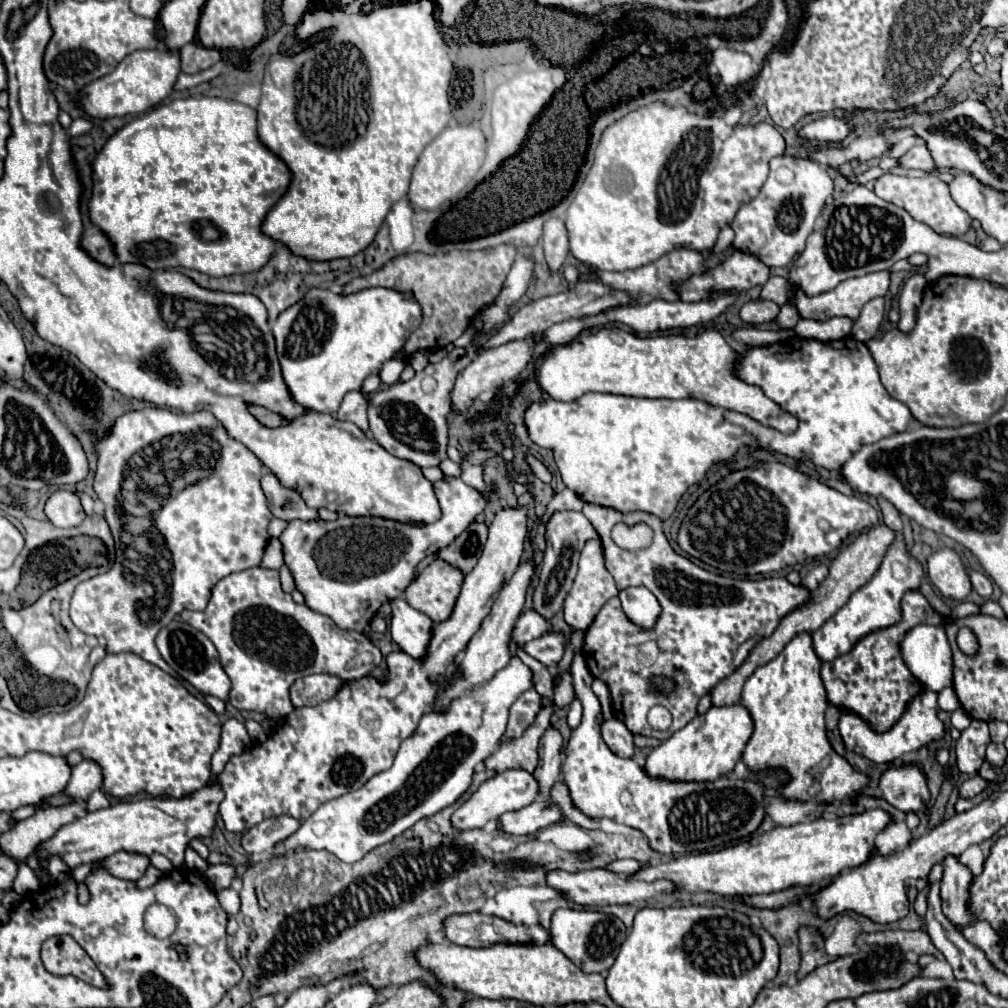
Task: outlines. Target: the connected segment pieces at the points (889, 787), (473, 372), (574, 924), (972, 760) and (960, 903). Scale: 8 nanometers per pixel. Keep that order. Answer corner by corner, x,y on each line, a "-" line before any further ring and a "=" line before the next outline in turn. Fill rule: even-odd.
917,766
891,768
879,782
883,798
903,812
919,812
929,804
929,788
=
527,338
527,340
509,342
509,344
503,344
499,348
491,348
491,350
485,350
483,354
479,354
479,358
475,358
457,376
457,382
455,382
453,390
451,390
451,408
453,408
453,412
465,414
475,398
479,398
481,394
489,394
497,386
503,386
509,380
513,380
527,366
527,362
533,360
533,348
535,348
535,340
=
559,908
559,910
555,910
555,914
551,918
549,934
551,934
551,944
557,950
561,950
583,972
605,974
607,968
611,968
611,964
615,962
615,956
619,954
623,940
627,938
627,928
619,918
615,918
611,914
=
971,720
971,726
961,732
961,738
957,740
957,766
965,774
975,774
983,760
985,760
985,748
991,742
987,722
983,720
=
947,856
943,864
945,864
943,884
941,884
943,914
957,930
965,926
973,926
977,918
969,908
969,888
973,882
971,872
955,856

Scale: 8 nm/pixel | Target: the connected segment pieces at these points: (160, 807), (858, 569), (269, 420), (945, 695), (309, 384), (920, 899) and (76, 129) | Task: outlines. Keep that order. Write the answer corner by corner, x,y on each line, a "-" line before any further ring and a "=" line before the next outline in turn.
215,782
211,788
205,786
189,798
143,798
137,802
121,802
105,810
89,812
87,816
59,828
49,840
37,846
35,852
39,858
39,868
35,868
35,874
37,878
43,876
43,870
49,866
51,856
59,856
69,868
75,868
79,864
111,856
119,850
143,856
159,852
167,856
175,868
183,868
183,848
193,838
211,834
219,800
223,800
223,790
=
877,524
865,532
861,532
845,550
839,552
839,556
833,560
831,564
831,572
829,576
823,580
823,584
819,584
819,588
815,592
811,592
811,600
807,604
803,604
801,608
793,610
791,614
787,614
779,628
773,632
773,636
769,638
763,638
749,654
749,658
727,678
723,678
711,692
711,706
731,706
731,704
737,704
739,698
741,698
741,688
745,684
745,680
763,664
771,662
795,636
803,634
803,632
815,632
817,628
821,628
821,624
825,620
829,620
841,606
847,604
847,600
851,598
851,594
855,590
859,590
863,584
867,584
871,580
871,576
877,572
883,556
887,554
889,546
893,544
895,540
895,532
885,526
885,524
=
249,406
251,408
251,414
259,416
259,422
267,424
267,426
279,426
279,424
285,424
285,420
281,416
275,416
273,412
267,412
265,408
259,408
259,406
=
943,688
943,692
939,692
939,700
941,700
941,710
945,710
945,712
953,712
961,706
953,688
=
311,288
299,302
283,310
273,326
277,340
277,356
283,368
283,378
291,388
295,402
309,410
335,414
343,396
351,390
361,390
363,380
379,374
385,360
391,360
407,342
411,332
421,324
421,306
411,292
397,292
393,288
365,288
355,294
333,294
331,290
=
927,885
922,891
919,892
916,900
913,903
916,913
924,917
927,912
927,894
929,892
929,885
=
80,117
75,119
68,129
68,134
70,136
80,136
81,134
86,134
93,127
93,122
85,117

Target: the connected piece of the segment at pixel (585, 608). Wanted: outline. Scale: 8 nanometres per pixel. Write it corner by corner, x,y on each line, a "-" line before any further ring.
599,538
587,540
583,552
581,552
581,560
579,560
579,572
577,578
573,582
571,592
565,598
565,620
567,624
571,624
575,630
587,630
591,620
595,618
595,612
599,612
599,608
617,594
613,576
607,572
605,564
603,564
603,546

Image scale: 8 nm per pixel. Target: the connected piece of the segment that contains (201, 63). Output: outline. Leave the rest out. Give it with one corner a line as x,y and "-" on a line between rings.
191,42
181,48
181,70
185,74
207,70
217,64
217,60
221,60
221,52
217,48
205,48
199,42

